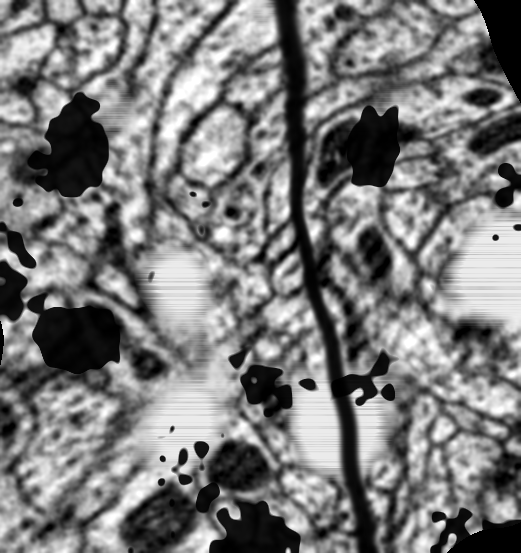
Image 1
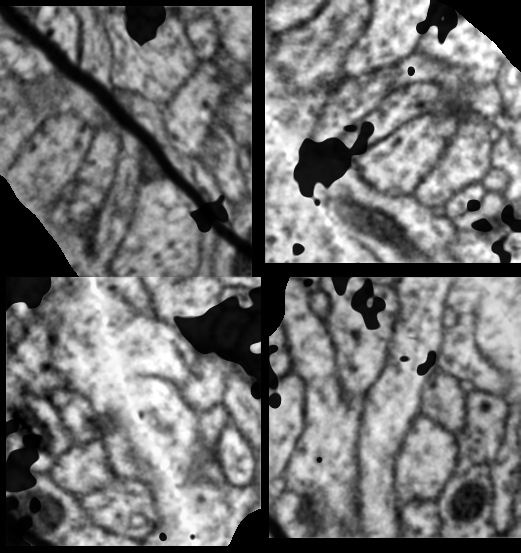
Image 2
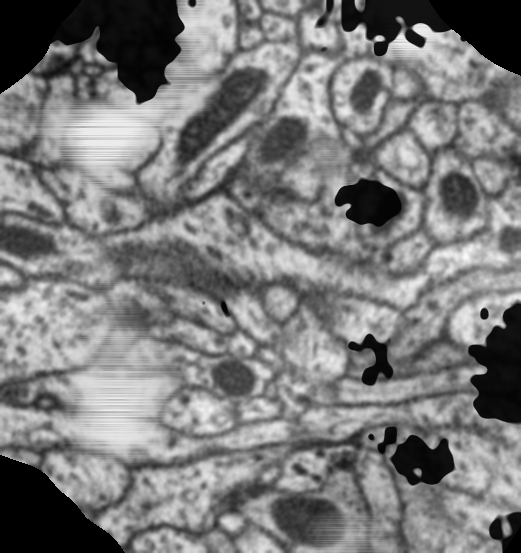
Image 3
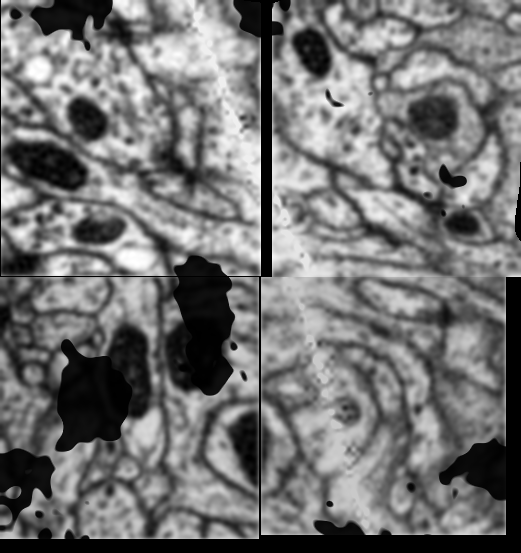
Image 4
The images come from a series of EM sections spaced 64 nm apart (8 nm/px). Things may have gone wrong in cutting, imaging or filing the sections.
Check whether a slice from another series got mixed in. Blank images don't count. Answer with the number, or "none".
none

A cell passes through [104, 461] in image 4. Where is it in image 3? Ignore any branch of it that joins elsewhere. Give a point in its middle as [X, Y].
[250, 13]

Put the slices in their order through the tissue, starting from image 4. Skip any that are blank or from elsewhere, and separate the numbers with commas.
4, 3, 2, 1

